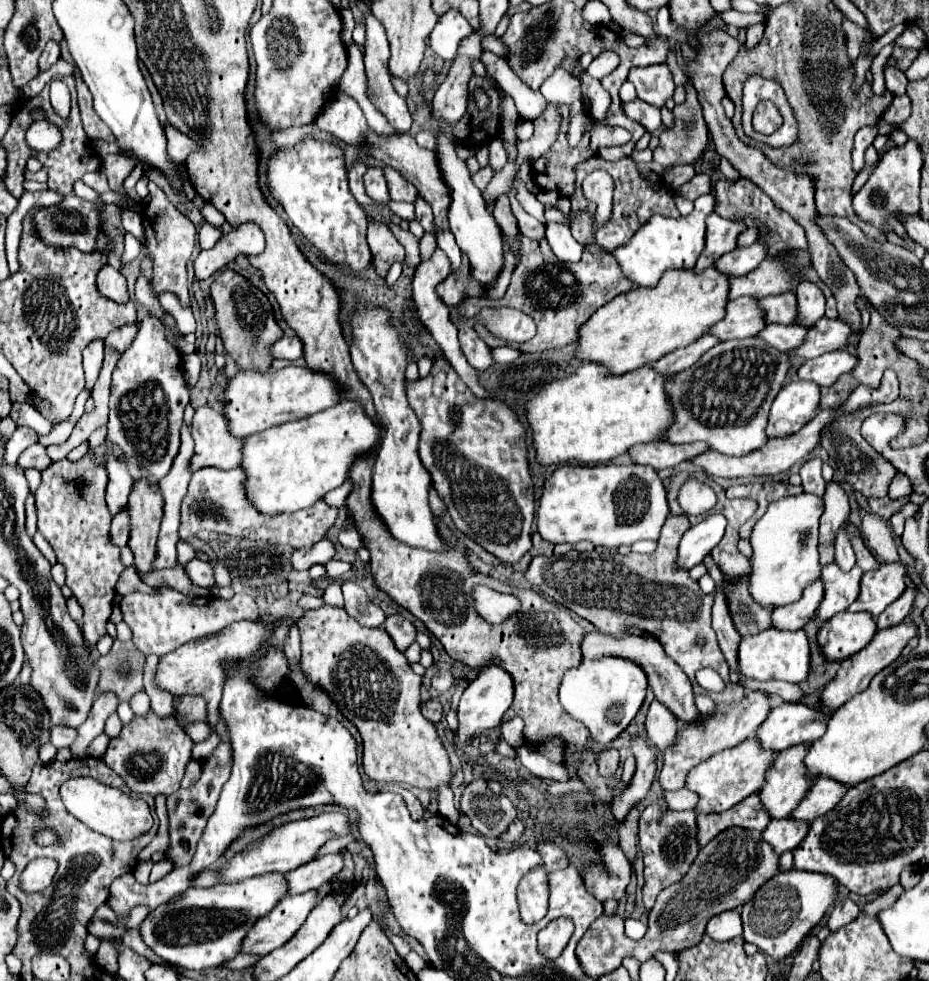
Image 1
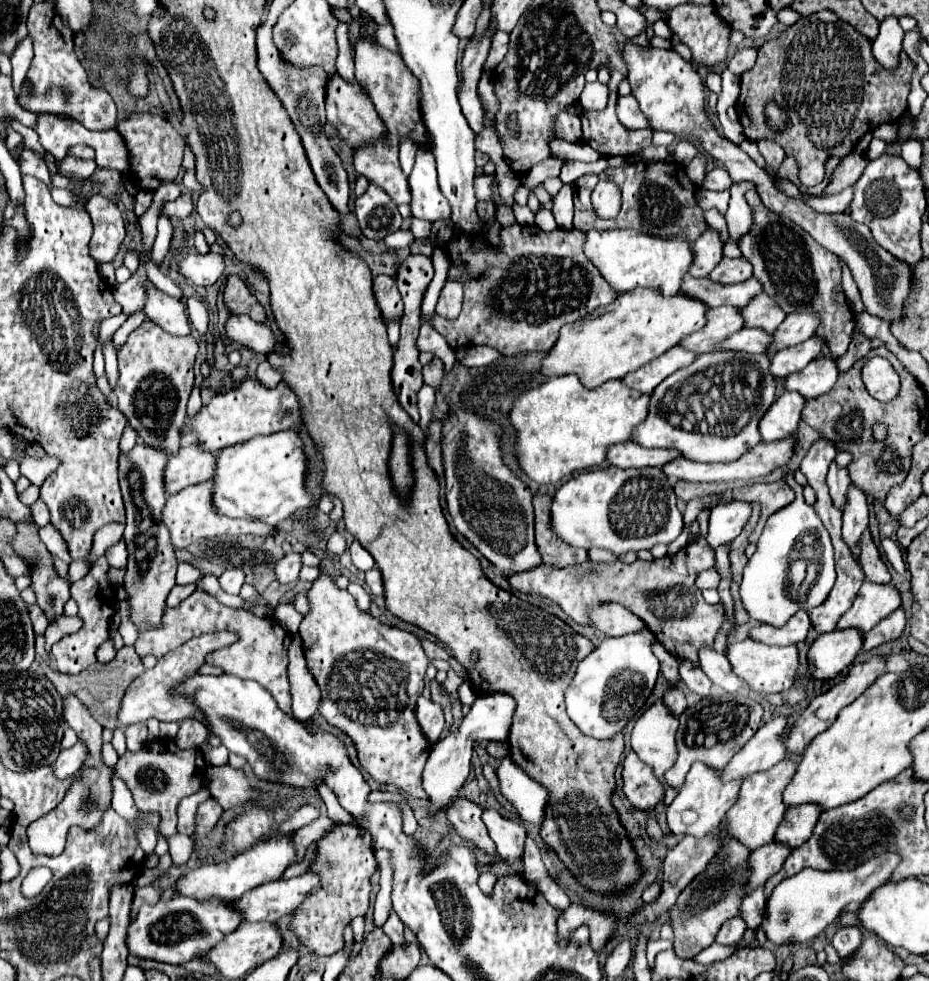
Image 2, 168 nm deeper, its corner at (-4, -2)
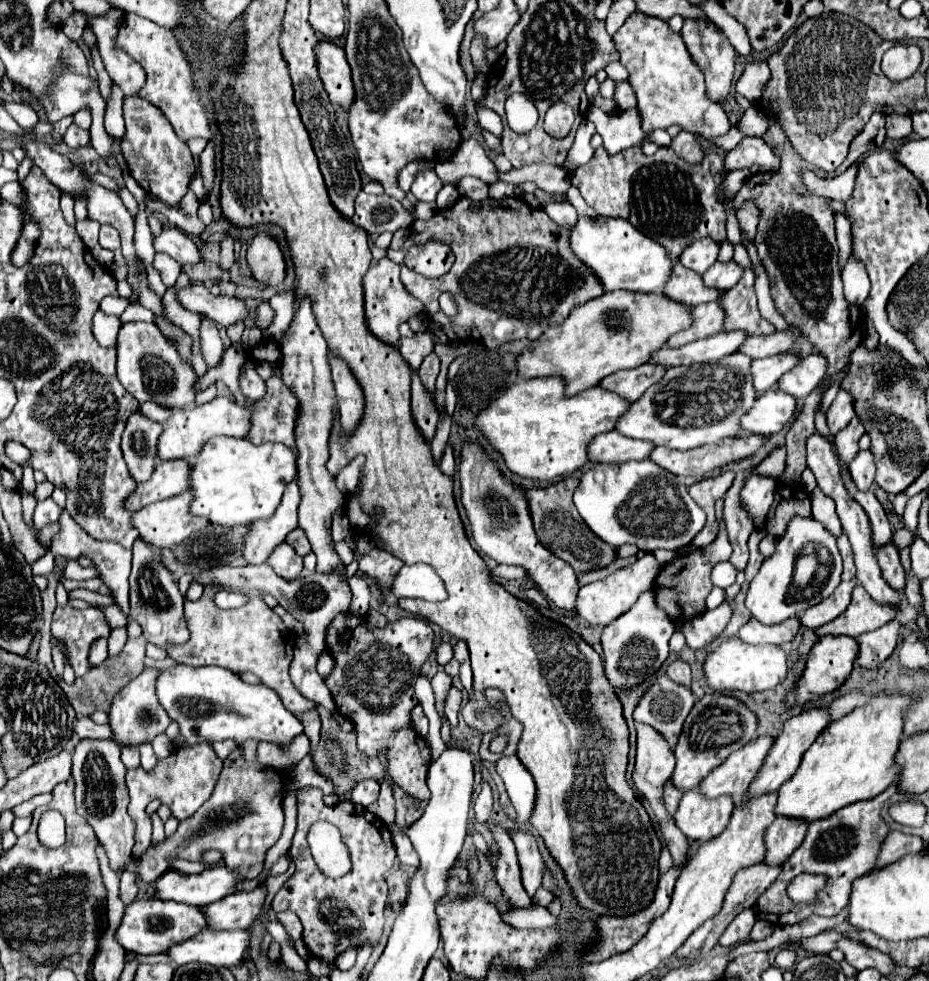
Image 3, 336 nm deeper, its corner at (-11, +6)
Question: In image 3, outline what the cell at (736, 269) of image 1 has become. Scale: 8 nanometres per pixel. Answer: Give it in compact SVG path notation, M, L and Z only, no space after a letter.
M716 261L716 263L702 275L702 279L704 279L704 285L706 285L706 287L714 287L714 289L726 291L726 289L730 289L732 285L738 283L740 275L742 275L742 269L740 269L734 261L730 261L730 263L718 263L718 261Z

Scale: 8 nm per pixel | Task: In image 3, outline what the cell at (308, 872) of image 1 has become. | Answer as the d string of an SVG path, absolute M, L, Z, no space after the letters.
M266 885L246 893L232 893L212 905L198 907L210 929L248 929L262 913Z

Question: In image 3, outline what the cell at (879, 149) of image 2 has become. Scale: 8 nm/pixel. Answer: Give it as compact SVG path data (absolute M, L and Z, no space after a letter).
M888 115L886 135L892 139L906 139L912 133L910 115Z

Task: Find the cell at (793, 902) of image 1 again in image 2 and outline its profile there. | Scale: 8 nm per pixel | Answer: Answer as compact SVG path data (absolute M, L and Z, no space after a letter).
M883 853L853 871L817 871L803 869L797 875L783 879L771 893L765 905L761 931L767 943L779 947L785 943L809 943L819 937L849 905L861 905L875 889L879 889L899 865L897 853Z

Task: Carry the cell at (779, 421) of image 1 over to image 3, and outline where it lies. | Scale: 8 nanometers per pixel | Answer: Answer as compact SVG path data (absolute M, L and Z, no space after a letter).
M768 389L756 399L756 405L740 419L740 427L756 435L774 435L780 433L788 419L794 415L796 399L778 389Z

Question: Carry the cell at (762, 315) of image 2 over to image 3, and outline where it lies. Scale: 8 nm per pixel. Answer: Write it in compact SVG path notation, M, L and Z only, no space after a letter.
M750 269L744 271L744 277L740 277L740 281L732 289L720 295L716 303L724 309L724 331L740 329L748 335L768 335L776 331L774 325L762 319L758 311L754 293L754 273Z

